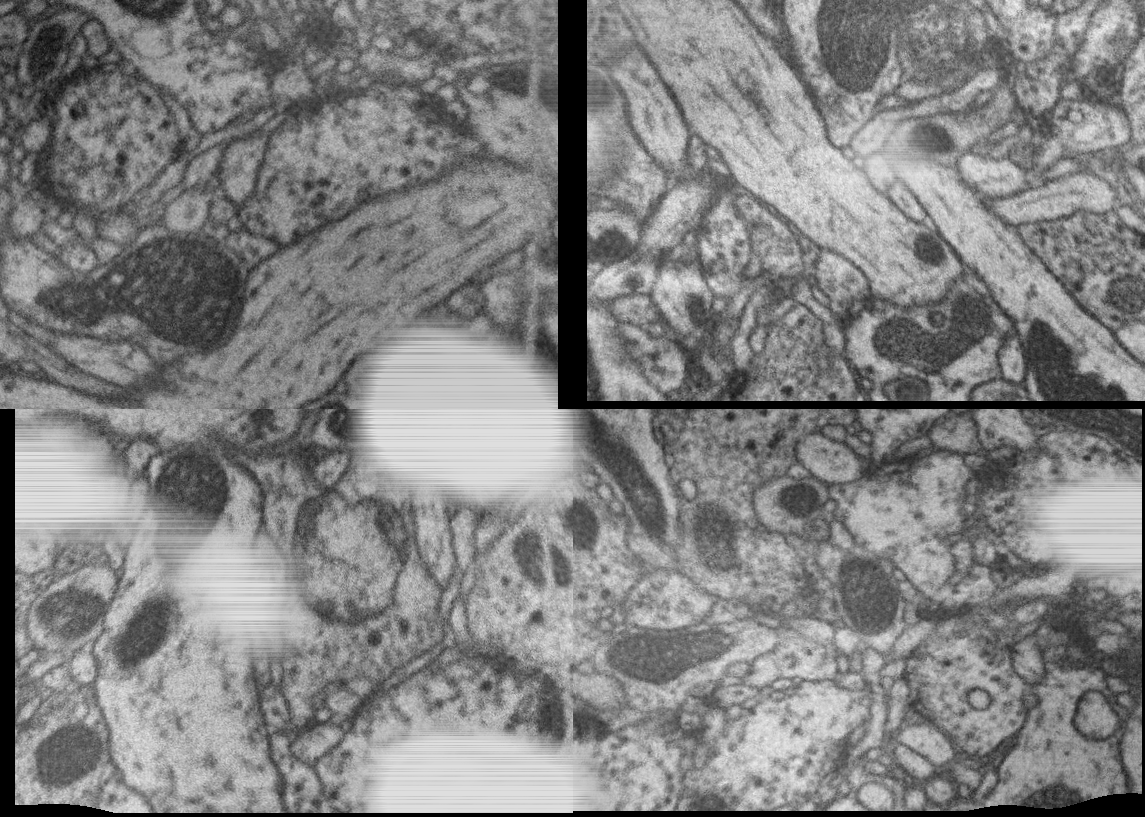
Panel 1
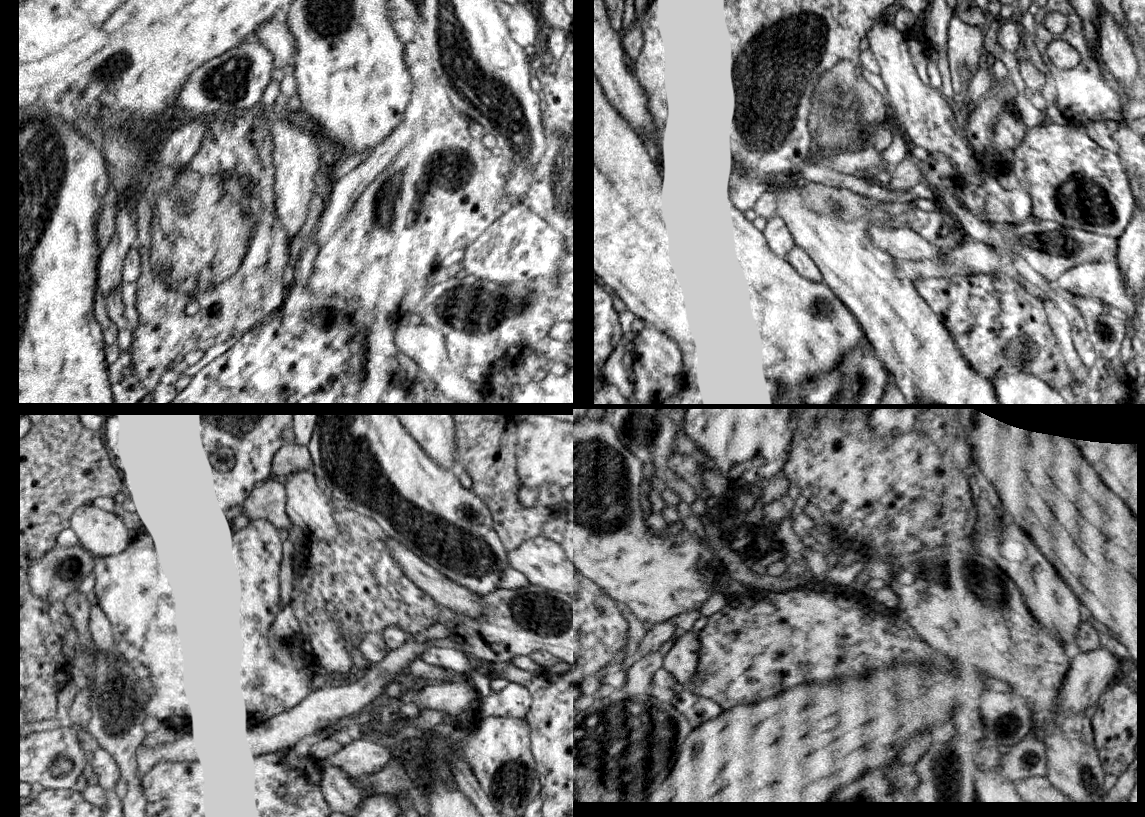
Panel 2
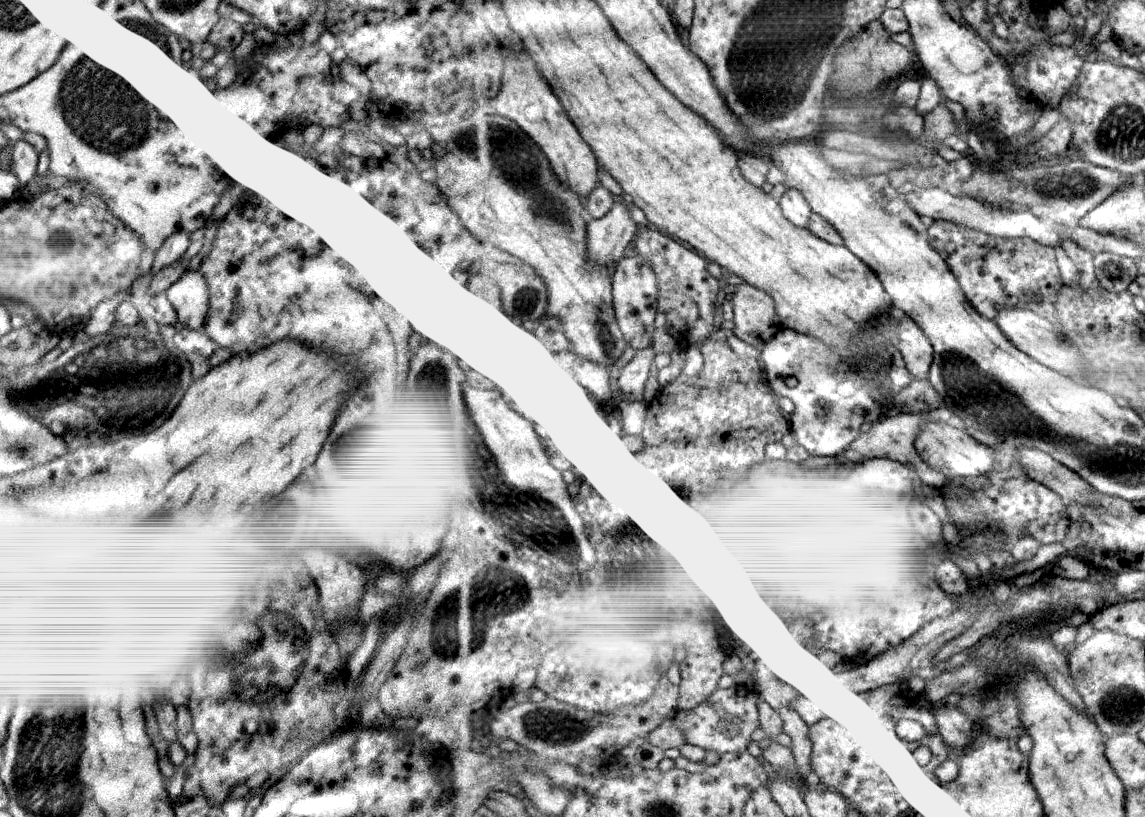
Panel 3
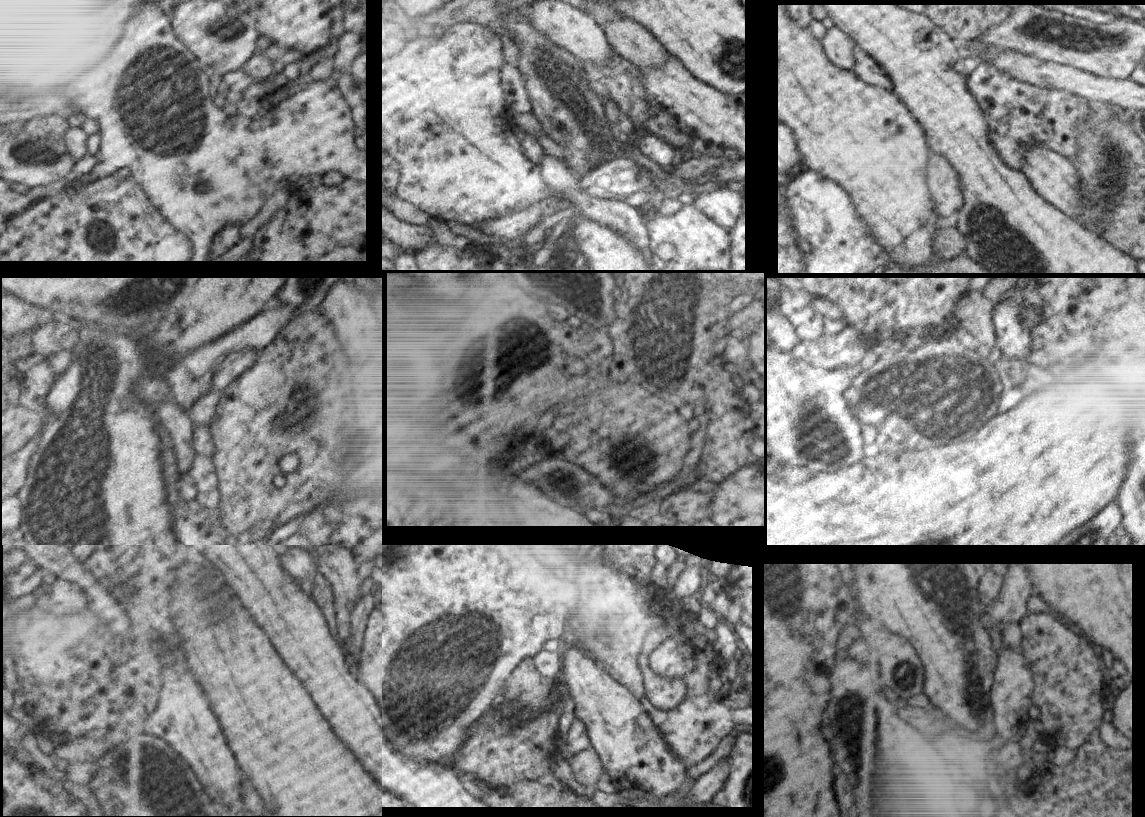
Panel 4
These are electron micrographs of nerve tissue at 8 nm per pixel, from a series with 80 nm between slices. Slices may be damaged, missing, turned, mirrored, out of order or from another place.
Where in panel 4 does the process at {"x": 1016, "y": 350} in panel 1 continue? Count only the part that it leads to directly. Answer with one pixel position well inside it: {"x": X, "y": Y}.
{"x": 944, "y": 180}

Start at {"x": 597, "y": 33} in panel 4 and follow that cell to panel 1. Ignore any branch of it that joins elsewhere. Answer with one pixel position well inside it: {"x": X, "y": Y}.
{"x": 1002, "y": 426}

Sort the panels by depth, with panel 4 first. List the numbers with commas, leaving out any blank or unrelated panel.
4, 3, 2, 1

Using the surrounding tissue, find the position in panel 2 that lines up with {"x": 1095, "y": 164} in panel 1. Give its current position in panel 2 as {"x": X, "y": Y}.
{"x": 995, "y": 238}

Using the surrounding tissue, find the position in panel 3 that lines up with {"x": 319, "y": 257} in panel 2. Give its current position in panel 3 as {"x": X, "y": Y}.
{"x": 383, "y": 681}

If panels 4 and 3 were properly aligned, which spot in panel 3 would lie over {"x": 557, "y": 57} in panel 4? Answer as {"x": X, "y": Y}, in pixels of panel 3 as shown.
{"x": 961, "y": 483}

